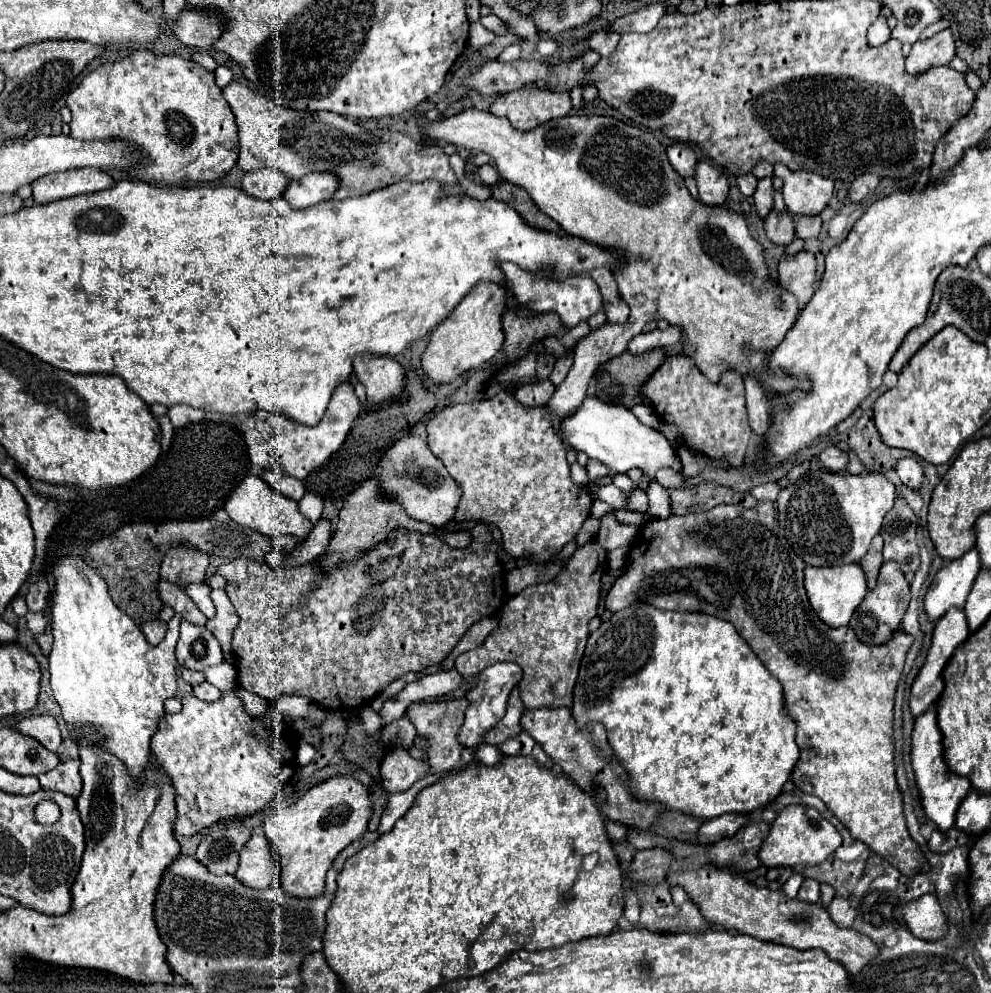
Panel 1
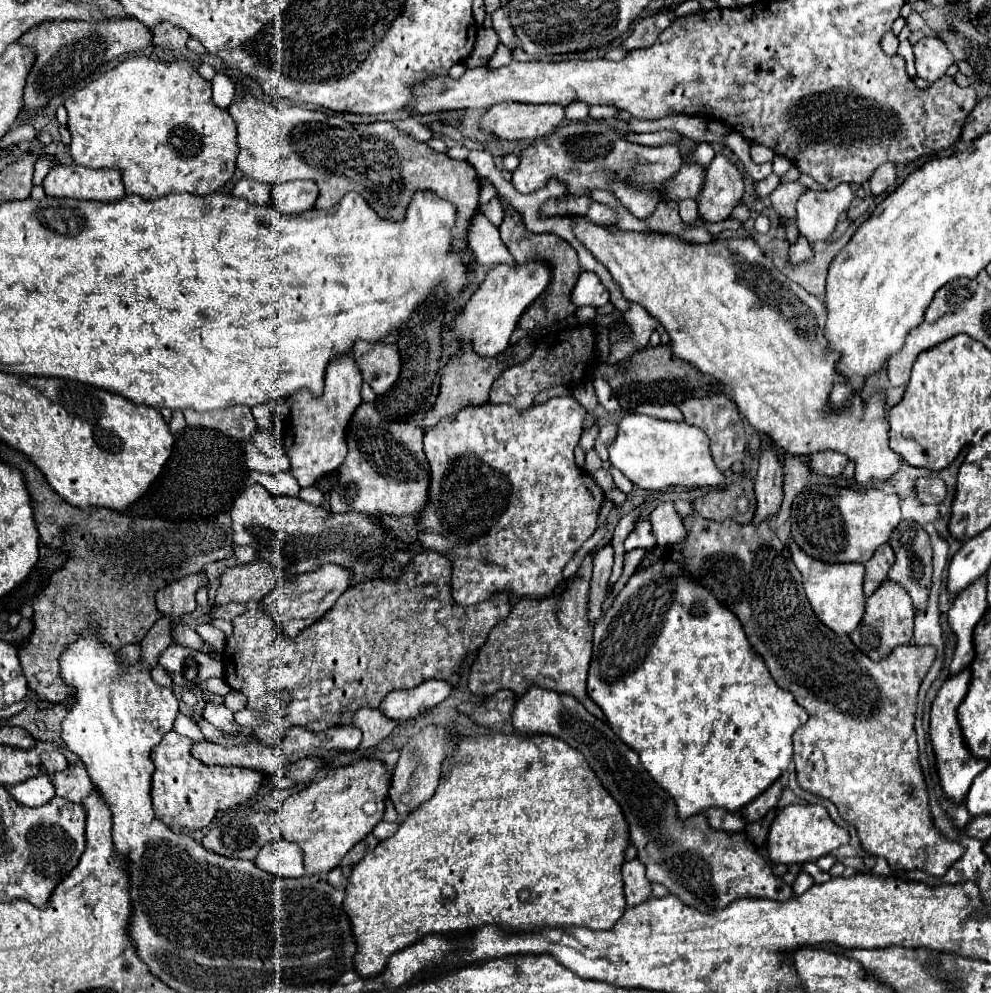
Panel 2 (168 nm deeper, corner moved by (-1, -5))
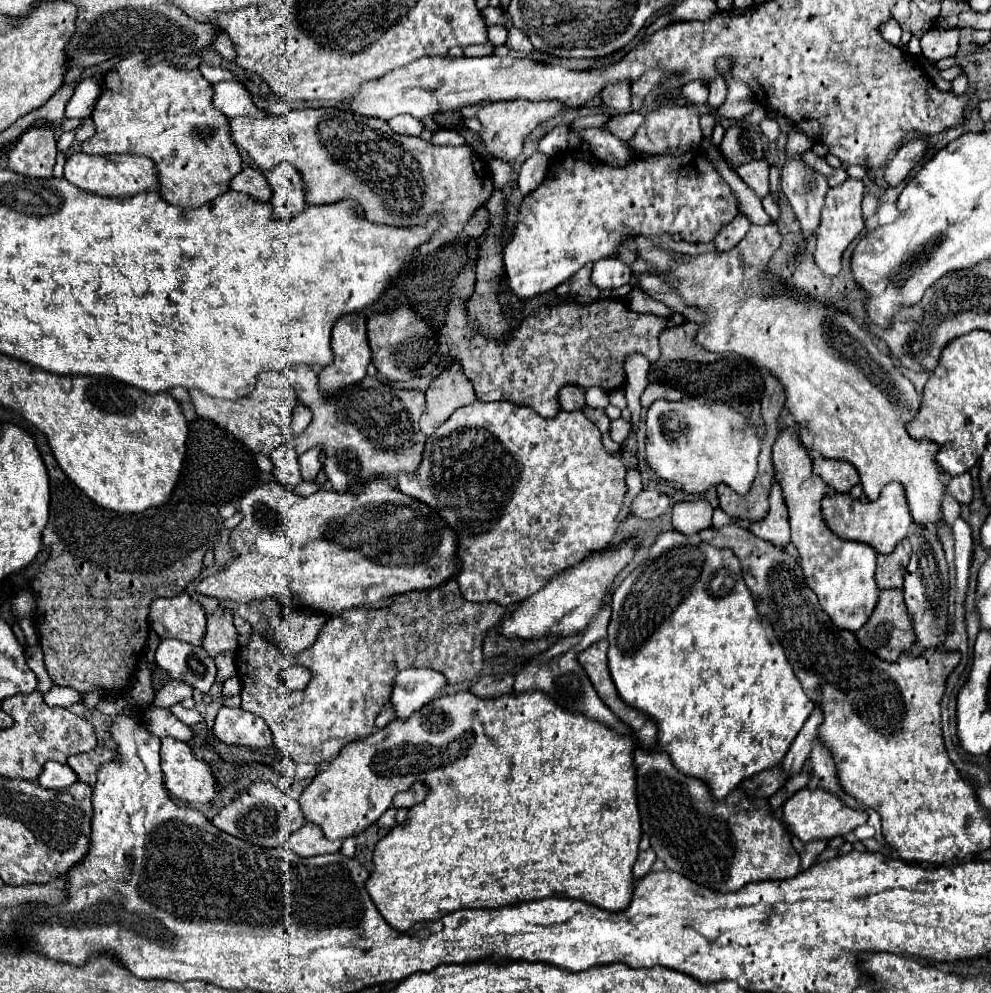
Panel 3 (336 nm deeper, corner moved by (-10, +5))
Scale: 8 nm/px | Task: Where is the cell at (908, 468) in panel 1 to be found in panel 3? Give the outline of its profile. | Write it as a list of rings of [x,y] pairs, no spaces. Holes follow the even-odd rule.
[[[963,473],[957,477],[951,477],[951,481],[945,485],[947,495],[955,497],[959,503],[969,503],[973,497],[973,485],[971,485],[971,475]]]

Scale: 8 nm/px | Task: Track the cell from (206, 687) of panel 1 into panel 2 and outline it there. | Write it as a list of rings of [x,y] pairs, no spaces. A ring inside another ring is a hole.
[[[206,703],[204,719],[210,721],[216,729],[220,729],[220,731],[224,731],[224,733],[234,733],[234,735],[240,735],[242,739],[250,739],[250,737],[252,737],[252,729],[238,725],[238,723],[234,721],[232,711],[226,709],[226,705]]]

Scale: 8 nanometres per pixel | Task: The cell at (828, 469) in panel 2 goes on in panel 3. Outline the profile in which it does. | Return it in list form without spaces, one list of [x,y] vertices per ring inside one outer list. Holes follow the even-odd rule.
[[[821,455],[813,457],[813,471],[833,489],[847,493],[853,485],[857,485],[859,475],[857,469],[851,467],[847,461],[839,459],[825,459]]]

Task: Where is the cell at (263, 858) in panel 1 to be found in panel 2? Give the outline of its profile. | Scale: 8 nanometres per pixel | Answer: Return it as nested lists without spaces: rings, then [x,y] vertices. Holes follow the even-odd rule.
[[[276,839],[274,843],[268,843],[262,847],[262,853],[254,859],[258,867],[264,871],[270,871],[274,875],[284,875],[284,877],[302,877],[304,871],[304,853],[298,847],[298,843],[286,841],[286,839]]]

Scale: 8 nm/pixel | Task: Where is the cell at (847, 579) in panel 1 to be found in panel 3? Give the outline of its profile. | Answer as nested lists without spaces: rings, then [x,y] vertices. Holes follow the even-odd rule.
[[[789,427],[777,437],[773,445],[773,465],[775,479],[783,487],[783,497],[789,509],[791,543],[799,551],[803,575],[809,587],[817,593],[819,603],[823,611],[829,613],[831,621],[837,627],[855,633],[865,625],[879,597],[879,589],[875,585],[877,553],[869,545],[859,545],[855,541],[843,541],[835,537],[823,523],[821,497],[825,495],[827,485],[813,473],[811,457],[797,441],[797,427]]]

